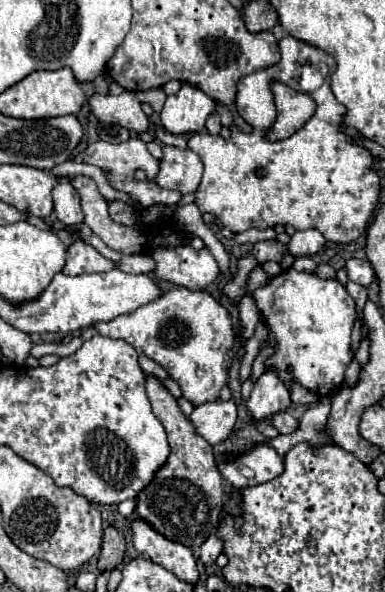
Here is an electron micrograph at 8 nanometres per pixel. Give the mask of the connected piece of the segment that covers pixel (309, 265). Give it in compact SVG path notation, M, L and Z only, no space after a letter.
M304 256L296 258L292 267L297 271L314 272L317 264L312 257Z

